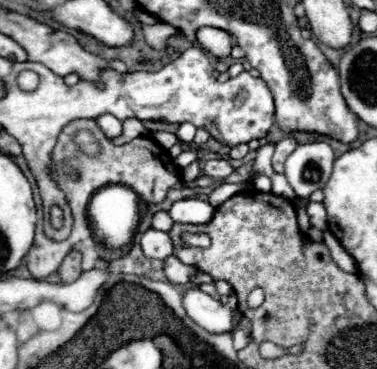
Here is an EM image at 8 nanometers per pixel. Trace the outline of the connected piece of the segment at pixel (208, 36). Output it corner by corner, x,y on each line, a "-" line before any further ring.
204,27
204,29
198,29
196,31
196,41
206,49
210,51
216,59
224,59
230,55
230,49
232,49
232,39
228,33
224,33
222,29
216,29
216,27

